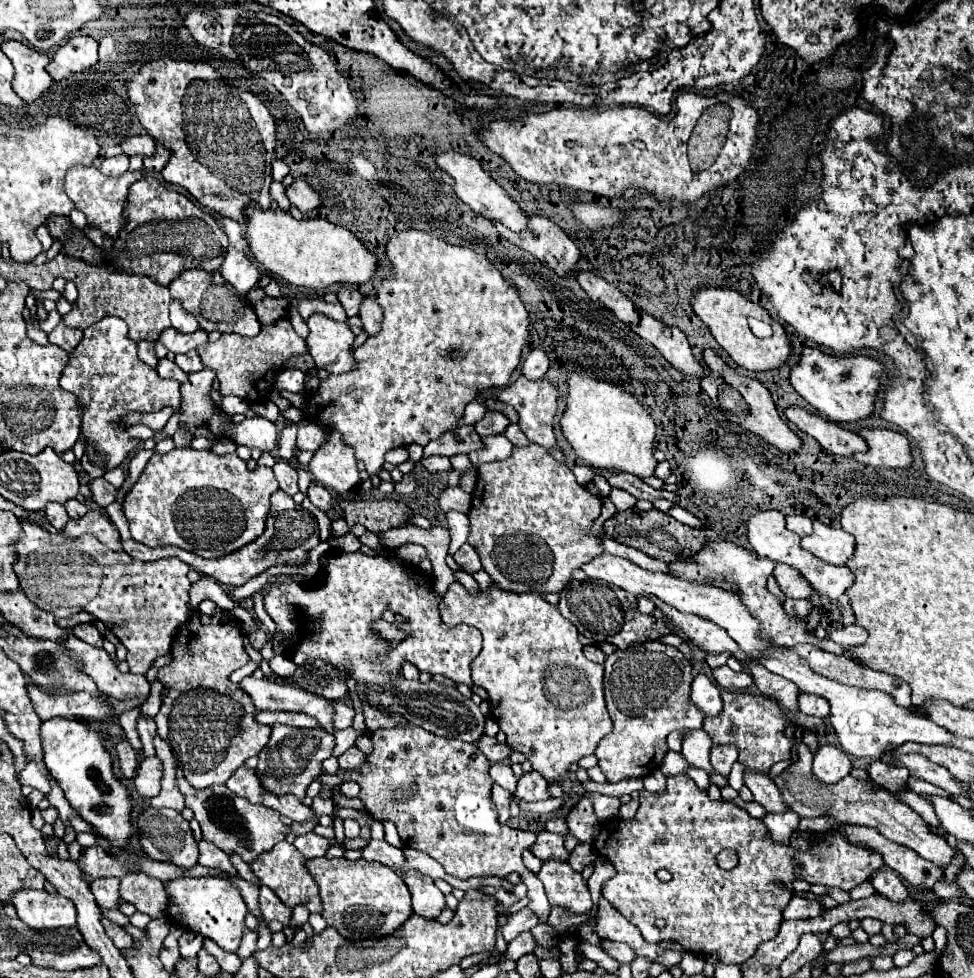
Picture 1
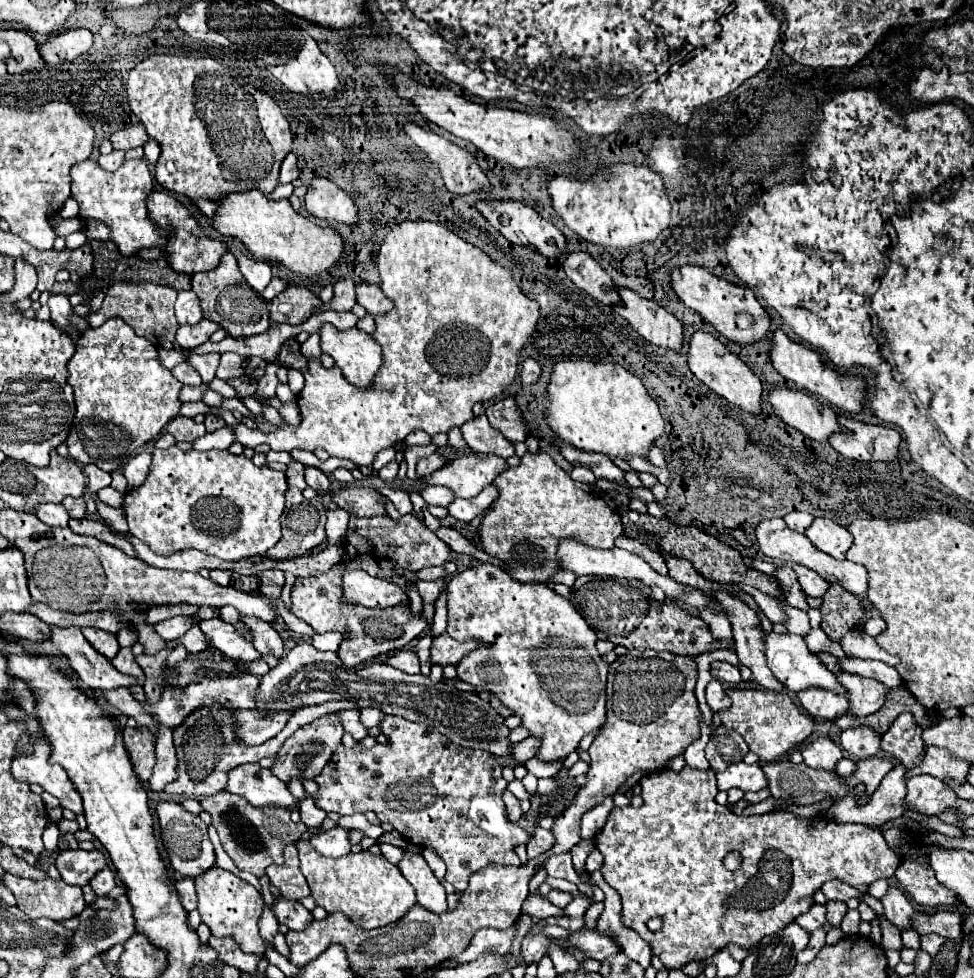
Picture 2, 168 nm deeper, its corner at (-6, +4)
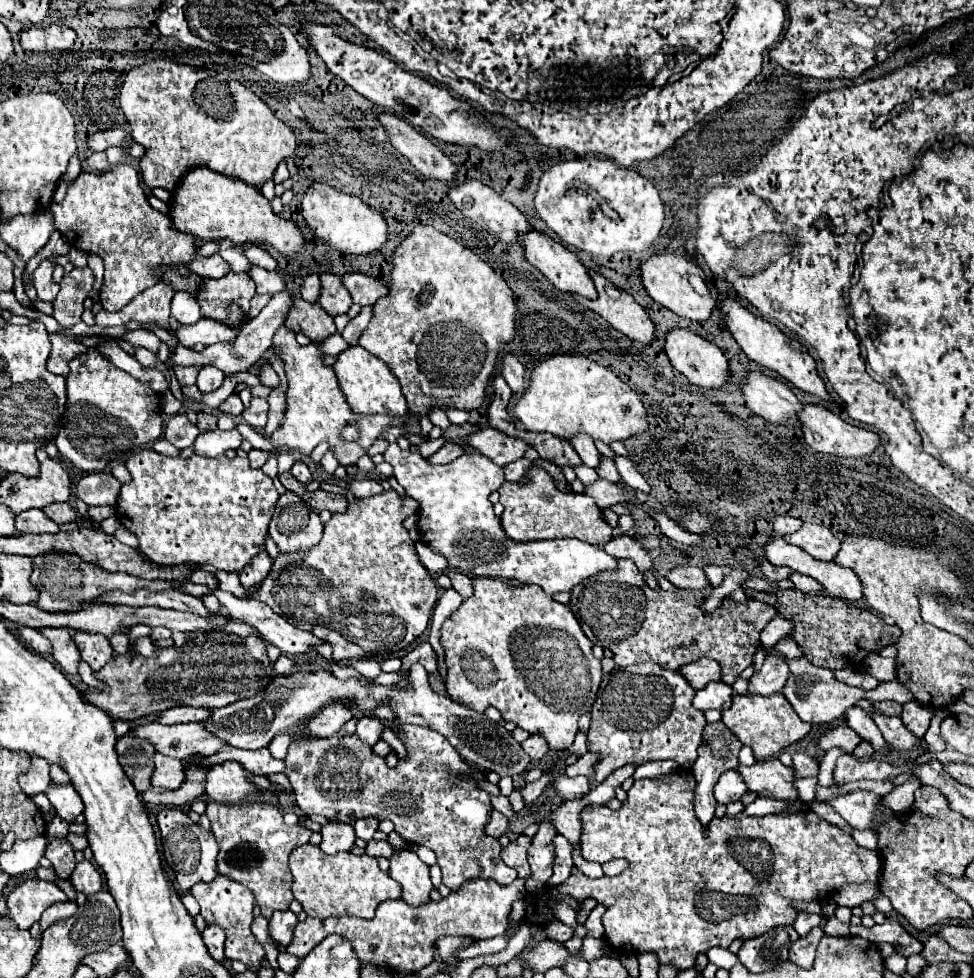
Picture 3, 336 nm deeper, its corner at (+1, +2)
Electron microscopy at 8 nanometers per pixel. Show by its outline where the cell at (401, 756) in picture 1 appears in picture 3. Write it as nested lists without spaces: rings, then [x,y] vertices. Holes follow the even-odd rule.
[[[398,724],[396,736],[406,746],[406,758],[400,758],[394,768],[390,768],[384,758],[376,756],[370,746],[364,746],[356,736],[344,736],[342,732],[334,734],[332,738],[310,738],[302,736],[302,728],[294,736],[292,744],[288,746],[288,754],[284,758],[288,768],[288,778],[294,788],[296,804],[306,816],[322,814],[332,822],[346,822],[352,824],[358,818],[376,818],[376,820],[392,820],[394,830],[412,844],[426,846],[436,852],[438,866],[442,868],[442,882],[454,892],[462,886],[468,878],[494,878],[500,884],[510,884],[518,874],[510,866],[502,862],[502,846],[494,836],[484,832],[488,824],[488,810],[490,794],[478,786],[486,774],[478,768],[472,768],[468,762],[460,758],[460,754],[444,740],[442,734],[414,724]]]

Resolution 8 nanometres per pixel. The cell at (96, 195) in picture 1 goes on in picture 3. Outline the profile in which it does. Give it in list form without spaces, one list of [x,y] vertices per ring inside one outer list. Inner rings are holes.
[[[118,164],[106,172],[84,170],[68,188],[62,204],[52,204],[56,228],[66,240],[84,252],[102,256],[106,276],[100,290],[100,304],[104,310],[120,310],[130,298],[154,286],[160,278],[160,266],[190,264],[196,258],[194,236],[174,228],[172,220],[154,210],[140,186],[140,174],[128,164]]]

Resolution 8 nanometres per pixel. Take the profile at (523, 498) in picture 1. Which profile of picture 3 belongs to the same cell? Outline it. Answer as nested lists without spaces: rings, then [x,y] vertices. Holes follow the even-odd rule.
[[[530,466],[524,476],[526,482],[504,482],[498,490],[500,504],[504,506],[500,522],[502,522],[502,530],[510,540],[534,542],[534,540],[576,536],[582,542],[600,546],[612,538],[612,526],[604,520],[602,510],[596,506],[596,500],[592,496],[558,490],[550,474],[540,466]]]

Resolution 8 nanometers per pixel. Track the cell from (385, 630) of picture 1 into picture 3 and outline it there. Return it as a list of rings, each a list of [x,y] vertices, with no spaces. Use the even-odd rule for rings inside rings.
[[[394,490],[364,498],[360,504],[350,504],[344,514],[332,514],[332,518],[324,524],[322,540],[314,548],[302,550],[298,554],[280,554],[274,560],[272,572],[262,582],[262,586],[248,590],[248,594],[268,604],[274,612],[280,612],[294,626],[312,632],[320,640],[330,642],[332,658],[336,662],[384,652],[398,652],[426,630],[432,608],[438,600],[436,582],[420,562],[414,540],[402,526],[402,520],[410,514],[416,514],[416,510],[416,500],[400,498]],[[364,590],[376,596],[376,602],[364,602],[360,598]]]

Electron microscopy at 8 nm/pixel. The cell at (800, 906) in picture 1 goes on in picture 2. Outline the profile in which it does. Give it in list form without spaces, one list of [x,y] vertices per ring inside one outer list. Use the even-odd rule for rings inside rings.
[[[813,904],[811,910],[809,910],[807,914],[801,914],[795,922],[797,922],[801,928],[805,928],[807,932],[815,932],[817,928],[821,928],[821,926],[827,922],[825,914],[827,914],[827,908],[825,908],[825,906]]]

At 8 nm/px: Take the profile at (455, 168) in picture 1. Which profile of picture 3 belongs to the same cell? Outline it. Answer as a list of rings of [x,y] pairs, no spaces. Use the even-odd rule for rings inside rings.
[[[382,112],[378,118],[386,128],[392,146],[402,156],[406,156],[414,168],[422,168],[422,174],[426,178],[432,178],[444,184],[452,184],[456,180],[456,174],[458,174],[456,164],[424,134],[416,132],[414,126],[404,122],[400,116],[388,114],[388,112]]]

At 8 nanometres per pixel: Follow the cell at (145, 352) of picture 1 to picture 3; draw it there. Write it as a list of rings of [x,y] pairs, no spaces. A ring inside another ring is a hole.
[[[280,292],[280,294],[272,296],[272,300],[262,308],[262,312],[258,316],[254,316],[254,318],[250,318],[250,320],[246,320],[242,324],[238,336],[232,342],[220,342],[220,344],[206,346],[202,352],[196,352],[192,348],[184,348],[184,346],[178,344],[178,348],[170,356],[172,366],[204,366],[204,364],[212,364],[212,366],[220,368],[224,374],[248,370],[272,346],[272,336],[282,326],[284,314],[290,310],[290,306],[292,306],[292,294],[290,292]]]

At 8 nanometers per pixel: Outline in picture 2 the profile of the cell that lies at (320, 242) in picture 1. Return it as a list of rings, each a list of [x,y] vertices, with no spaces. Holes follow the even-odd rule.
[[[259,190],[227,194],[217,200],[217,212],[211,226],[223,234],[243,242],[243,246],[261,260],[277,260],[295,274],[315,276],[337,264],[343,252],[343,240],[337,230],[321,228],[309,218],[295,212],[289,200],[271,200]]]

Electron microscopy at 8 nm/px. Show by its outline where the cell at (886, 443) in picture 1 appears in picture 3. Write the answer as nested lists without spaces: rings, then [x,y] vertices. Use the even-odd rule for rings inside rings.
[[[818,404],[804,406],[804,410],[800,412],[800,422],[804,430],[804,440],[808,442],[808,446],[812,446],[816,452],[822,452],[822,454],[832,454],[840,458],[864,458],[880,446],[880,436],[876,432],[856,428]]]

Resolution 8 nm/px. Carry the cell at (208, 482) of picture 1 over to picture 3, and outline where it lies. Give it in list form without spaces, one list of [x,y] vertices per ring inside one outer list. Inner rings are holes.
[[[144,448],[134,454],[126,468],[132,474],[132,482],[124,484],[116,504],[116,516],[124,528],[136,534],[140,550],[156,564],[210,564],[218,570],[234,572],[242,570],[256,554],[264,552],[268,538],[268,524],[274,514],[278,492],[270,476],[262,470],[254,470],[248,458],[204,458],[192,454],[190,458],[164,456],[152,448]]]

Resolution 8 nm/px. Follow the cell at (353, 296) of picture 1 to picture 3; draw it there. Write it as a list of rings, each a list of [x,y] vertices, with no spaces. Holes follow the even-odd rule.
[[[322,274],[320,280],[322,280],[322,294],[320,294],[318,304],[330,316],[348,312],[348,308],[352,306],[352,298],[350,298],[348,290],[342,286],[340,278],[334,276],[334,274]]]

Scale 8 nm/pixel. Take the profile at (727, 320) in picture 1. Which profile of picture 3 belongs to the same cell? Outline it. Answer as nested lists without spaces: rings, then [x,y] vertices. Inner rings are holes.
[[[654,254],[652,258],[644,260],[640,264],[642,270],[642,284],[648,290],[648,294],[652,296],[654,302],[662,304],[664,308],[668,306],[668,310],[672,310],[674,314],[688,318],[688,320],[696,320],[696,322],[704,322],[712,316],[714,308],[718,306],[718,290],[716,286],[710,286],[710,294],[702,296],[694,290],[694,286],[690,284],[688,276],[698,274],[700,276],[700,266],[686,260],[680,254]]]

